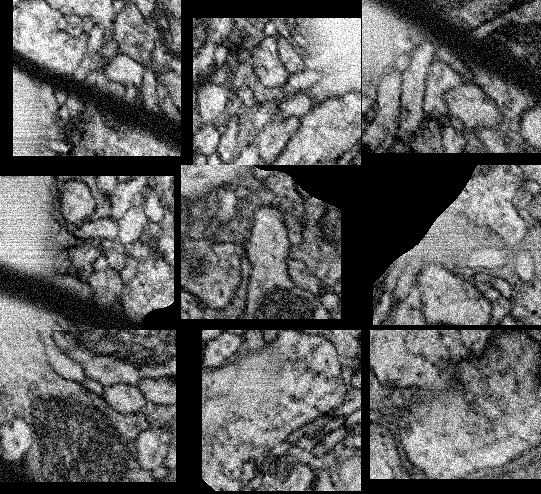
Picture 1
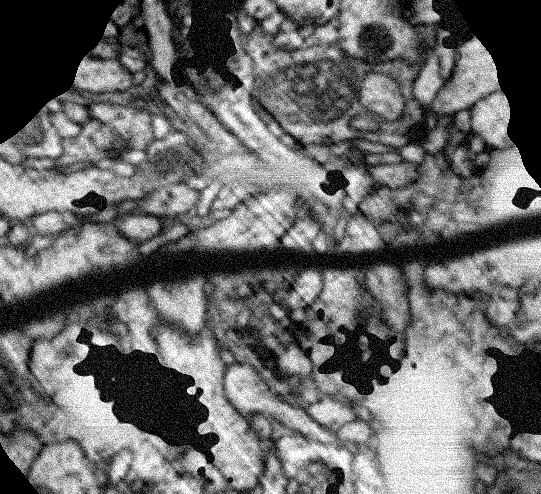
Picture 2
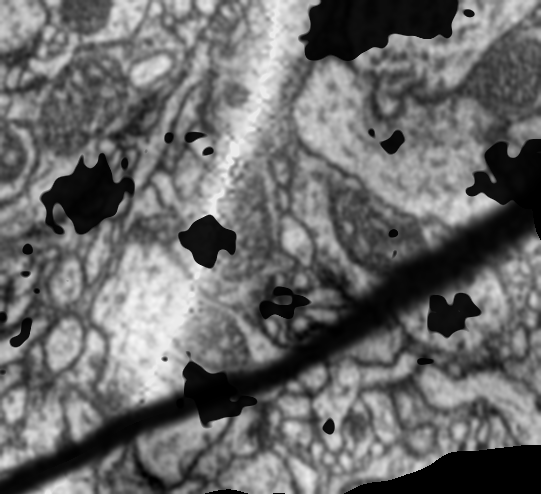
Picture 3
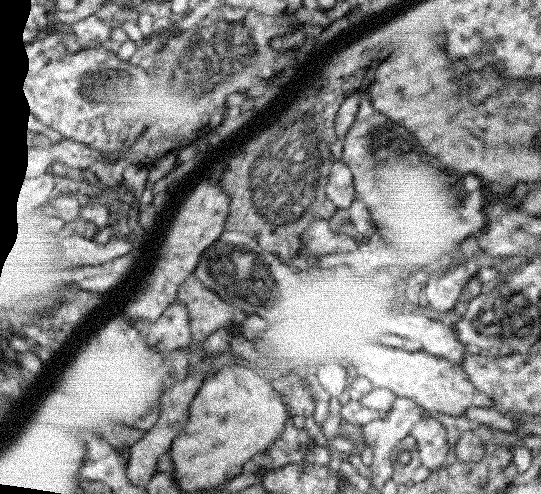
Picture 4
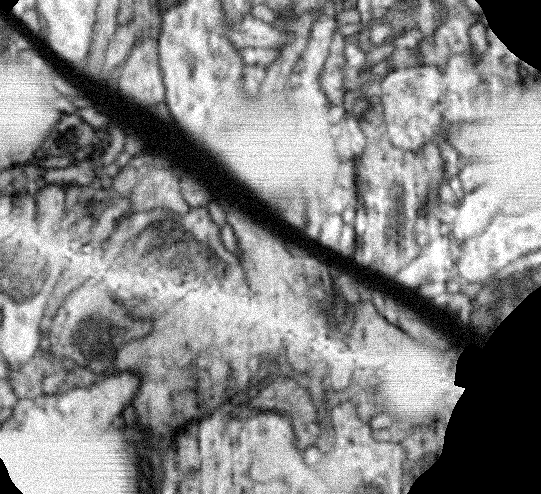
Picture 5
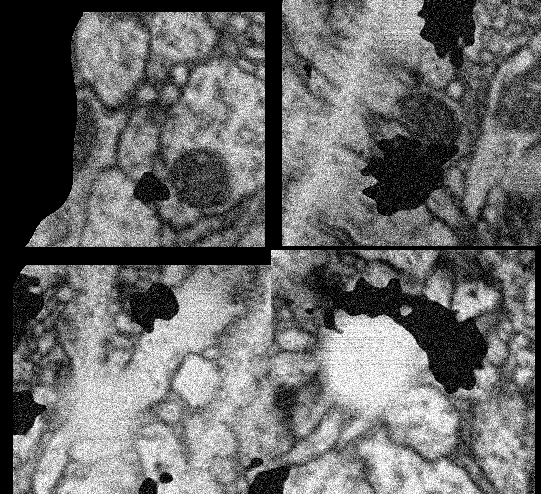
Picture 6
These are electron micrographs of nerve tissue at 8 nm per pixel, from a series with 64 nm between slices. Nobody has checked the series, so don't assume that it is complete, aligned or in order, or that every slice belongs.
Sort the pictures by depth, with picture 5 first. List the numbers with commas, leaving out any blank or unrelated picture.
5, 1, 4, 3, 2, 6

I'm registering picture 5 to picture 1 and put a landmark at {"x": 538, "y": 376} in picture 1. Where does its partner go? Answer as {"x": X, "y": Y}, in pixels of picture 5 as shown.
{"x": 132, "y": 389}

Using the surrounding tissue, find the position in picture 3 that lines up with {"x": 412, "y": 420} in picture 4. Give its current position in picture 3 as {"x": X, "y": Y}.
{"x": 353, "y": 388}

